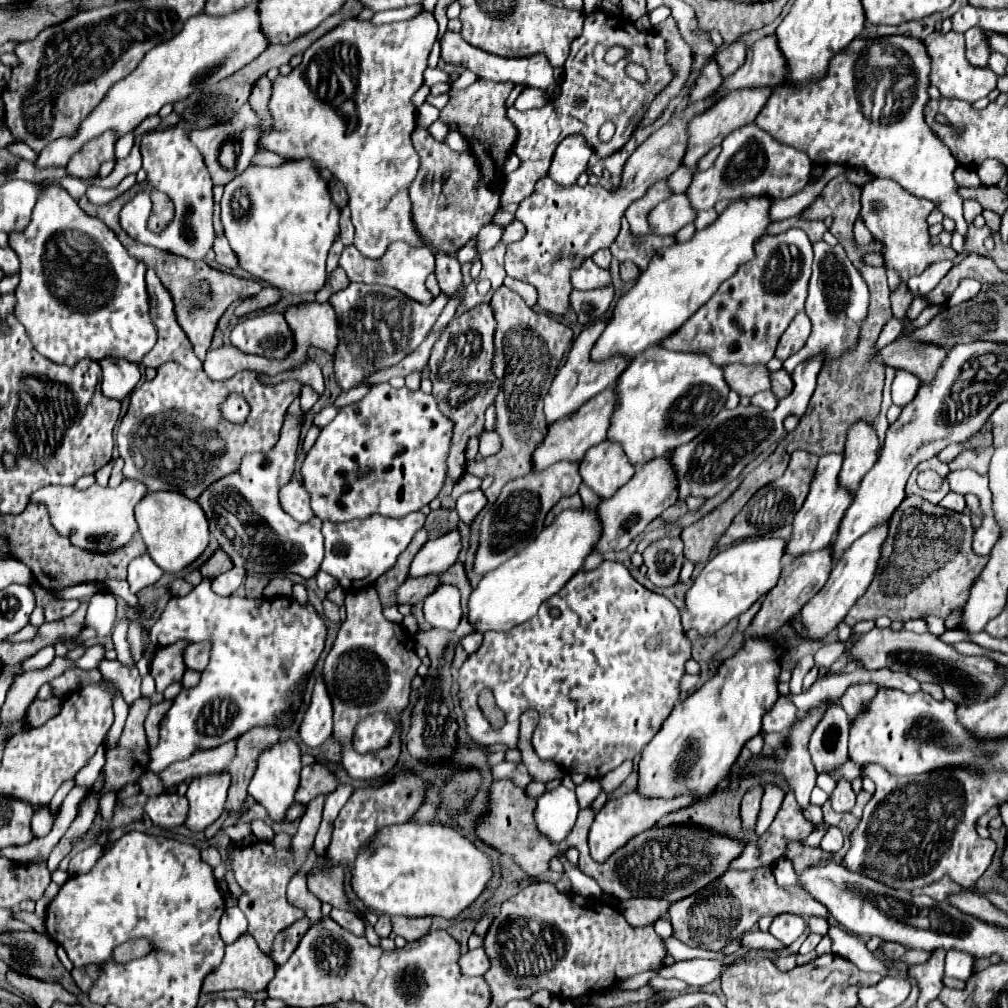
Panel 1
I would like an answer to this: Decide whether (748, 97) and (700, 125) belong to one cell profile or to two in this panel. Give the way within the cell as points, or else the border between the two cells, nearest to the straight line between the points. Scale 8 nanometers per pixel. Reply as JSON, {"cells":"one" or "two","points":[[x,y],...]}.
{"cells":"one","points":[[724,109]]}

